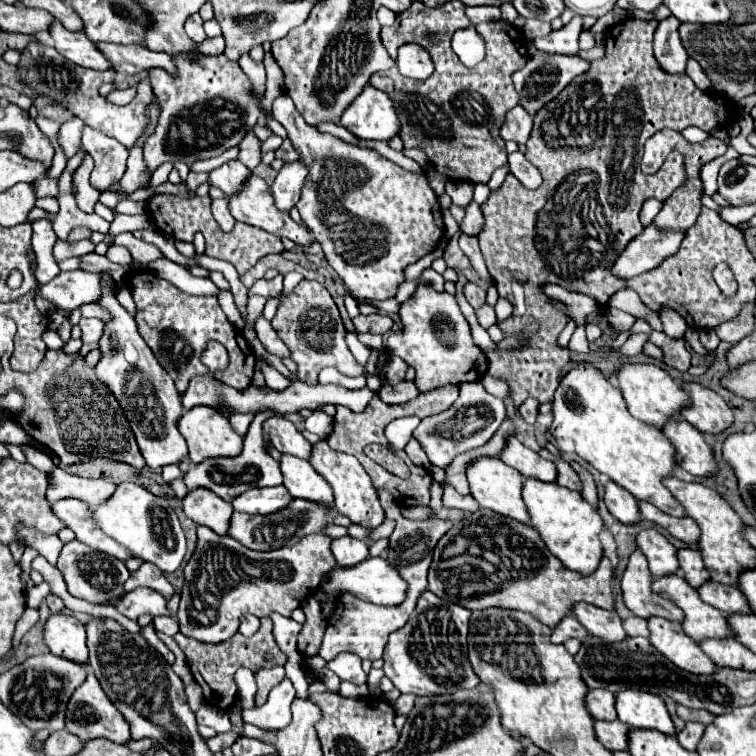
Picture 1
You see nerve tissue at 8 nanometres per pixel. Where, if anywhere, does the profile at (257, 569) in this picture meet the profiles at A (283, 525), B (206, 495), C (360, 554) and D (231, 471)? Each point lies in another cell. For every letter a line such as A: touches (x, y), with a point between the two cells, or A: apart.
A: touches (274, 548)
B: touches (212, 529)
C: touches (332, 552)
D: apart

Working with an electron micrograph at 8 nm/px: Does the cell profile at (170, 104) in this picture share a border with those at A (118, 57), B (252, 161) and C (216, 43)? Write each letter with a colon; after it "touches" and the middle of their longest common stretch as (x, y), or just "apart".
A: touches (165, 68)
B: touches (244, 135)
C: touches (209, 54)

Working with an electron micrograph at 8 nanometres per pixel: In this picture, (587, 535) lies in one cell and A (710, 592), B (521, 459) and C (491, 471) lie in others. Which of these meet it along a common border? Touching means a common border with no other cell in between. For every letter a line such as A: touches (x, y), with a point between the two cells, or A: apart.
A: apart
B: touches (539, 479)
C: touches (524, 502)

